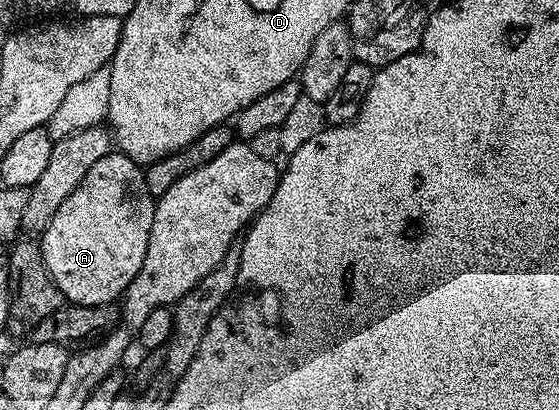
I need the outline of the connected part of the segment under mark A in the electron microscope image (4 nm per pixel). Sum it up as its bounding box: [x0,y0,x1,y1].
[40,149,155,307]

